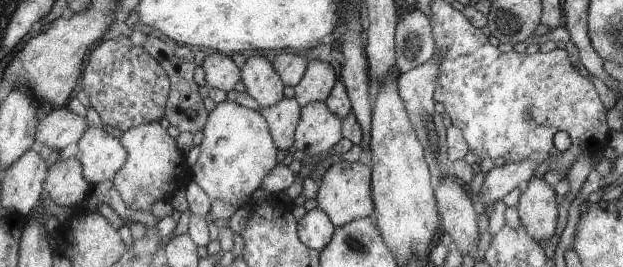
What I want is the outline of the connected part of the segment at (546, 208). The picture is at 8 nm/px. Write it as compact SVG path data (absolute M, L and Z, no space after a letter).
M532 176L526 182L516 209L523 228L535 242L553 236L557 222L557 194L545 179Z

